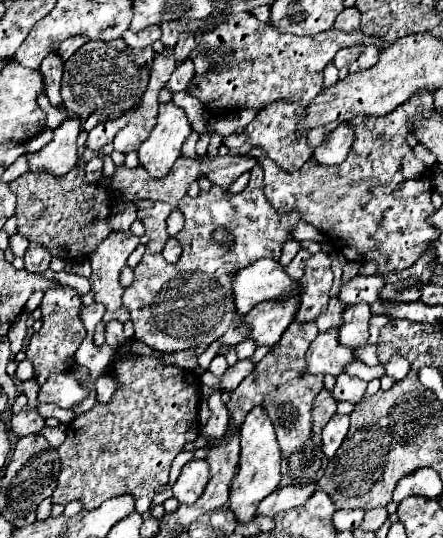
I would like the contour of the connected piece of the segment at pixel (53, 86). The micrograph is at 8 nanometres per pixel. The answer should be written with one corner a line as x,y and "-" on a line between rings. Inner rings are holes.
52,50
52,52
44,58
44,62
42,62
42,66
40,66
42,76
44,76
44,80
46,80
46,96
50,98
50,102
52,102
54,106
62,106
62,100
60,100
60,80
62,80
62,70
64,70
62,64
64,64
64,62
62,62
62,58
58,56
58,52

